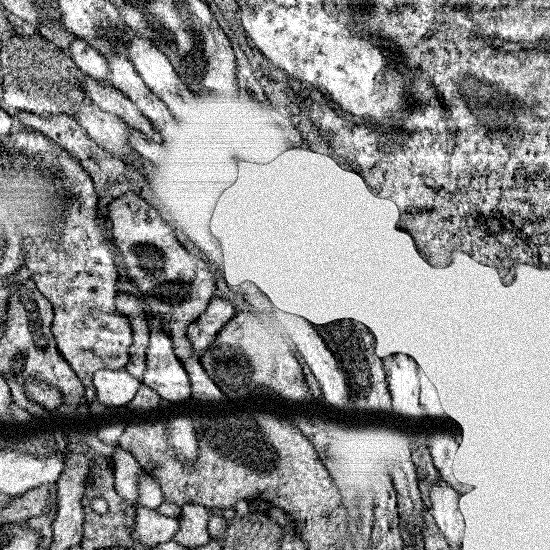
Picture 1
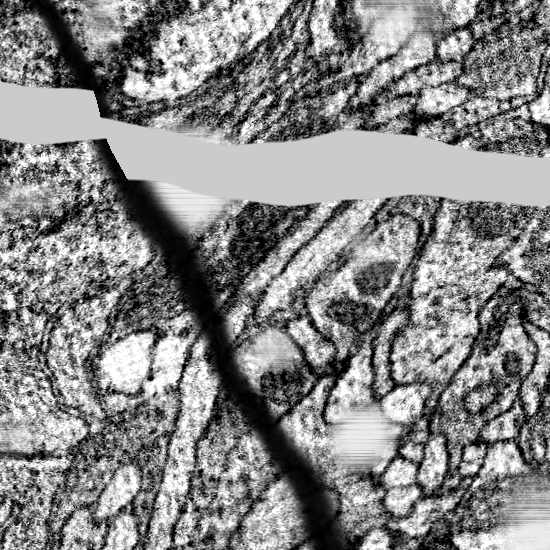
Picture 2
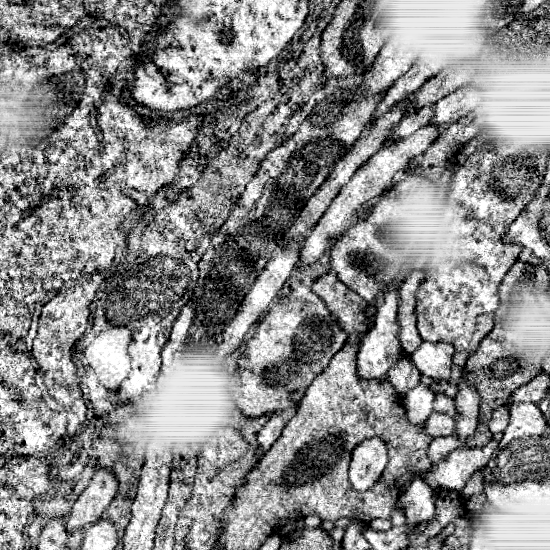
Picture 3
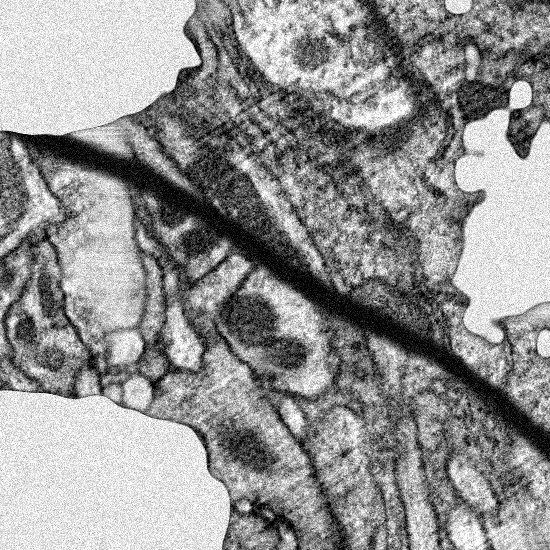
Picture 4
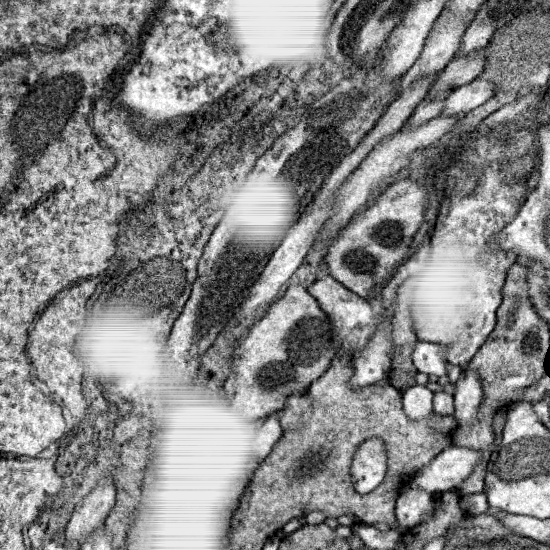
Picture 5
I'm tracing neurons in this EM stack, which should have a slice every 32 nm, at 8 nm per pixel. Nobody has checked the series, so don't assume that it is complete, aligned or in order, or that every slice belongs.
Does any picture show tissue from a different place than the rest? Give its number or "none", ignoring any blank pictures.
none

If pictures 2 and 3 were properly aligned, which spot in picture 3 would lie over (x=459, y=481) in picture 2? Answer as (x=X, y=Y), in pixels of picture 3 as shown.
(x=489, y=438)

